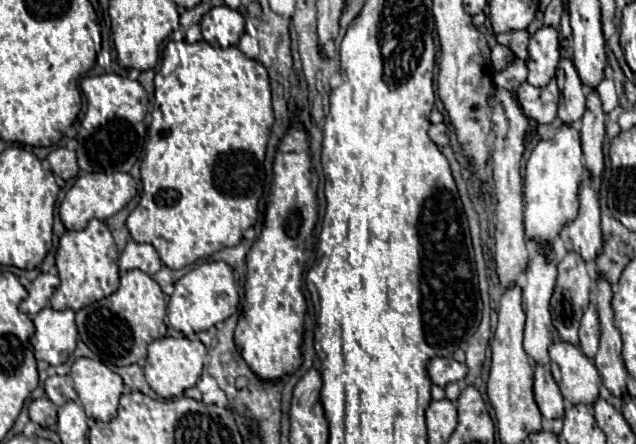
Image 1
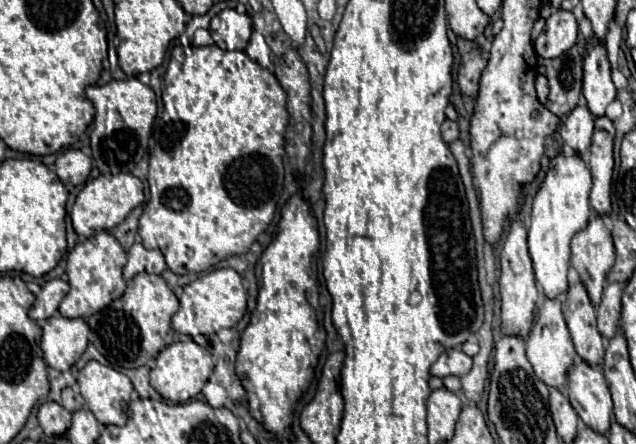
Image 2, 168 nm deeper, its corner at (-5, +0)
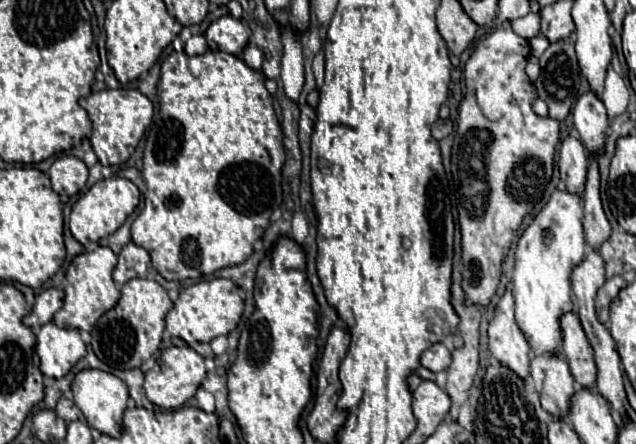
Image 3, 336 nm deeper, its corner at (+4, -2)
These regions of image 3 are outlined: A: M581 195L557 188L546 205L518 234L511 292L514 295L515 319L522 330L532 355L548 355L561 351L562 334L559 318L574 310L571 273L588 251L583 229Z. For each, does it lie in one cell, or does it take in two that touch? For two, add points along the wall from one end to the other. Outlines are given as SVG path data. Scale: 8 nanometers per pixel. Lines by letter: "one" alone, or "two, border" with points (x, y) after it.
A: one

